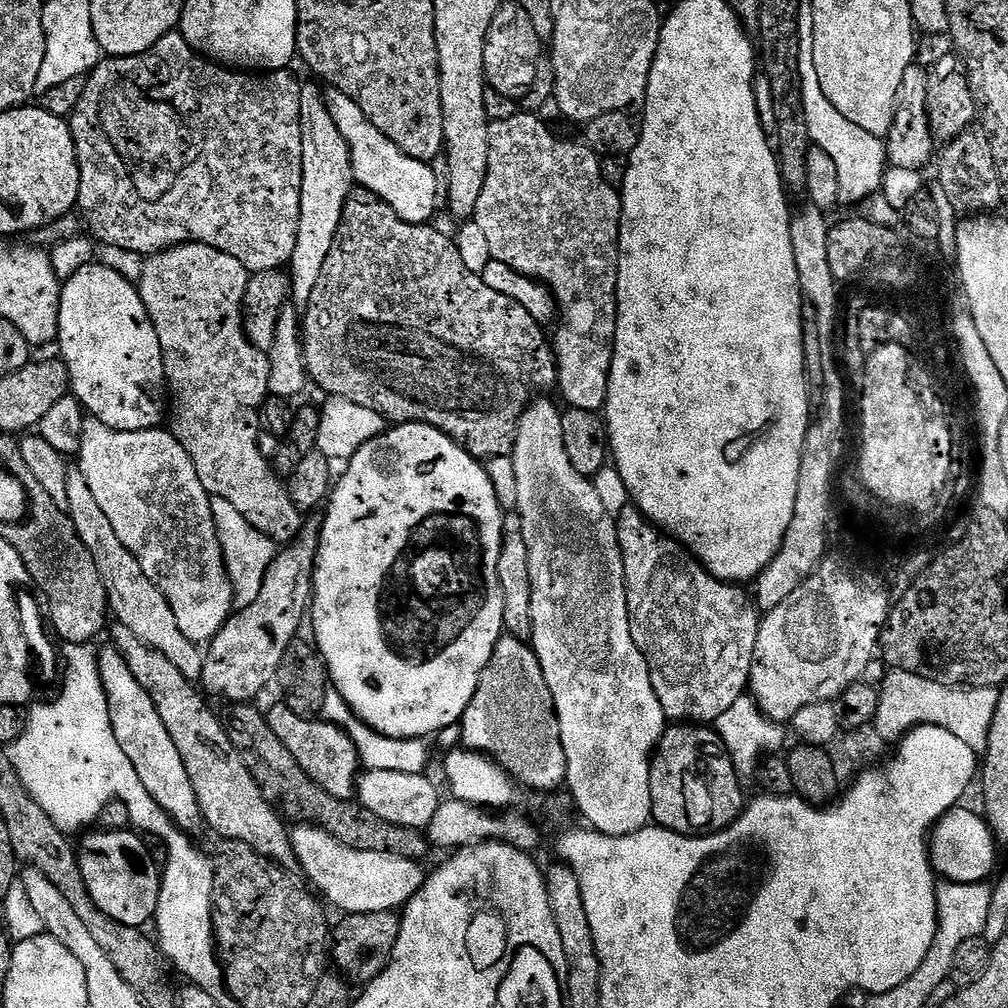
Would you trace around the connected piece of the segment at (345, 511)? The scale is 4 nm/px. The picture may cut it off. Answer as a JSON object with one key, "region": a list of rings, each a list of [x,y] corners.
{"region":[[[396,424],[366,442],[347,461],[344,473],[339,473],[327,501],[328,513],[322,516],[320,545],[316,551],[316,569],[312,575],[312,602],[310,624],[316,631],[315,647],[328,669],[328,679],[335,691],[342,694],[352,712],[364,724],[392,740],[419,740],[435,737],[446,726],[460,724],[466,706],[474,698],[480,685],[480,676],[494,654],[494,646],[504,630],[504,599],[500,585],[499,560],[506,543],[506,514],[500,509],[496,484],[488,477],[481,461],[471,456],[446,433],[428,424]]]}

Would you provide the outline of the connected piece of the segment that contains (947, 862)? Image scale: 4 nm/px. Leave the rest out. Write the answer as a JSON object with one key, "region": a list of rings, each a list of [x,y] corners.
{"region":[[[964,807],[951,808],[931,829],[930,859],[933,869],[945,881],[954,884],[982,884],[996,868],[998,841],[988,827],[987,819],[979,811],[971,812]]]}

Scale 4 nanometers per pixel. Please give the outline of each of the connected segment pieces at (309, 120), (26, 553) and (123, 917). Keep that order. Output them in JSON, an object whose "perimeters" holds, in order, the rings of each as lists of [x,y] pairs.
{"perimeters":[[[[305,83],[300,90],[302,202],[298,222],[298,242],[294,246],[294,254],[290,261],[292,281],[290,300],[300,310],[308,307],[310,294],[314,294],[314,286],[318,286],[322,266],[326,266],[326,254],[330,254],[334,238],[338,234],[338,226],[342,222],[346,198],[354,187],[350,146],[346,138],[342,138],[342,130],[338,130],[334,118],[330,116],[321,85],[316,84]]],[[[32,480],[27,483],[26,487],[29,516],[21,523],[5,525],[2,538],[18,550],[31,583],[34,582],[47,597],[44,597],[44,600],[46,604],[48,602],[50,608],[48,609],[47,604],[46,612],[53,633],[64,644],[89,645],[92,642],[90,640],[103,630],[108,616],[110,618],[108,591],[101,580],[101,575],[98,574],[93,555],[86,550],[85,543],[78,537],[74,522],[68,516],[67,511],[59,508],[54,498],[51,498],[50,494],[43,489],[41,483]]],[[[92,831],[78,844],[80,869],[90,898],[96,903],[98,910],[102,910],[102,914],[135,928],[144,926],[147,920],[149,923],[155,917],[156,903],[162,898],[161,869],[156,869],[147,846],[139,840],[141,837],[135,831]]]]}

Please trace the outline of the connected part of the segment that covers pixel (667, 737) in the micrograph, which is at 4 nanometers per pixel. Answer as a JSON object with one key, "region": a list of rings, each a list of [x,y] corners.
{"region":[[[680,722],[665,727],[656,751],[652,753],[650,766],[650,802],[652,820],[661,828],[669,828],[679,836],[699,836],[721,832],[729,828],[746,807],[744,792],[740,789],[742,777],[736,772],[728,754],[727,746],[715,730],[691,722]]]}

